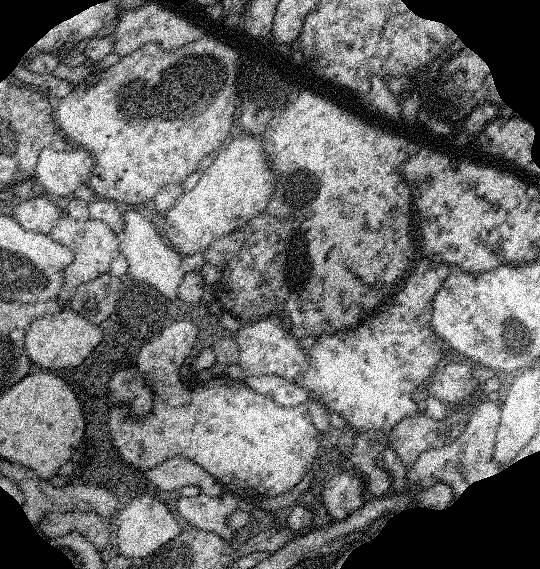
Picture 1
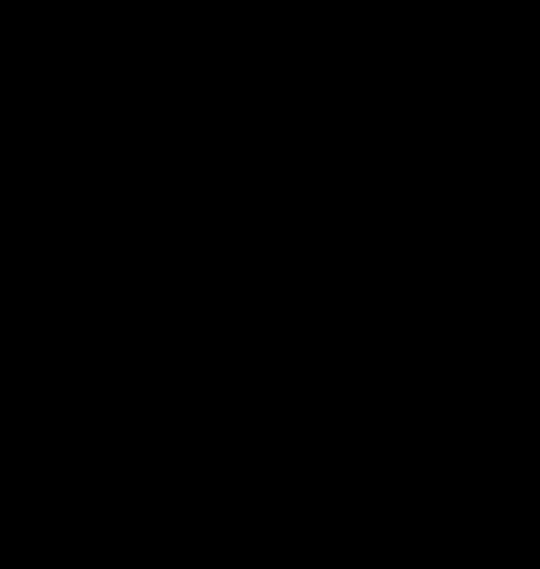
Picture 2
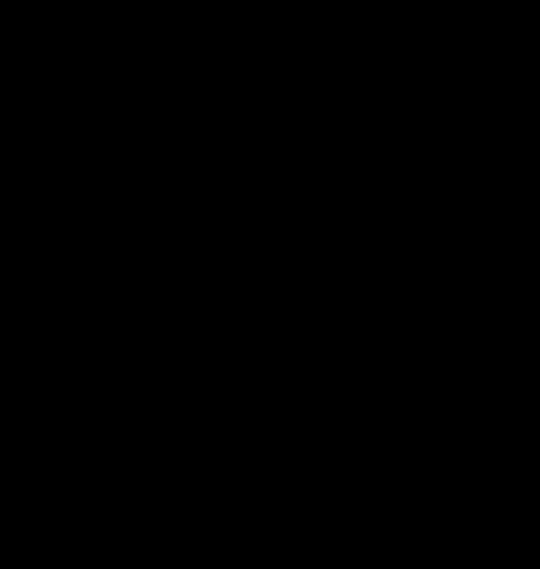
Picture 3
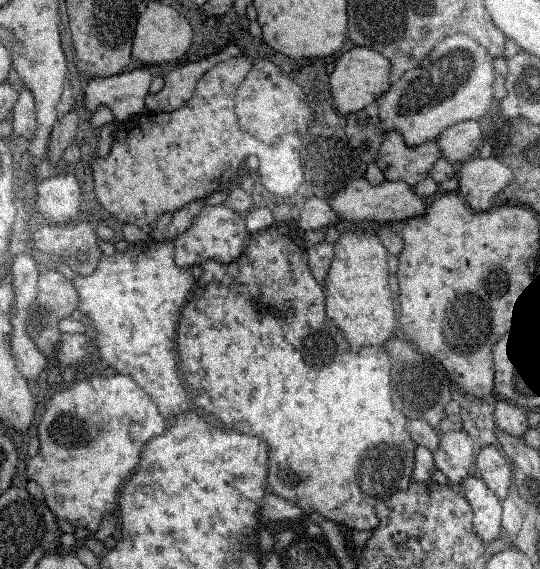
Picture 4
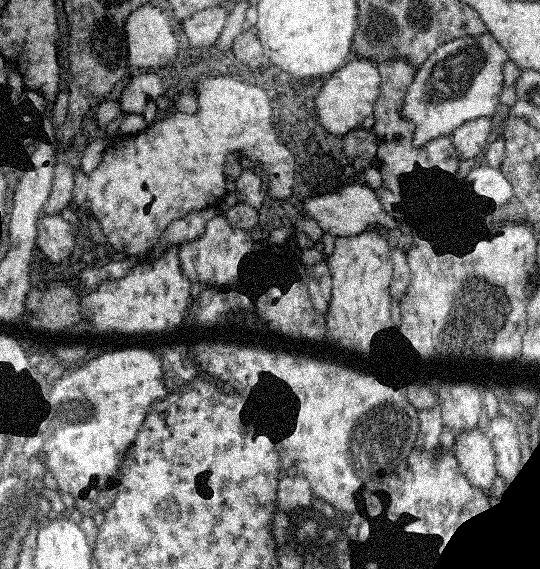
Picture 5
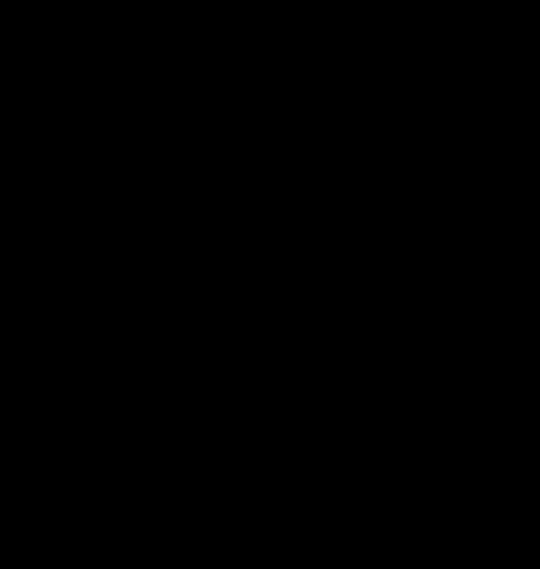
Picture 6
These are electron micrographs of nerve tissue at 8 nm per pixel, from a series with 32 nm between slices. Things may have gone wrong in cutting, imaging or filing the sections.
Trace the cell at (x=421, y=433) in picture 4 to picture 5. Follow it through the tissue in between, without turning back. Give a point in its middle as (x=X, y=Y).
(x=425, y=399)

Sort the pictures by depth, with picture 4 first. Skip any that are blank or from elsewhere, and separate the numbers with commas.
4, 1, 5

